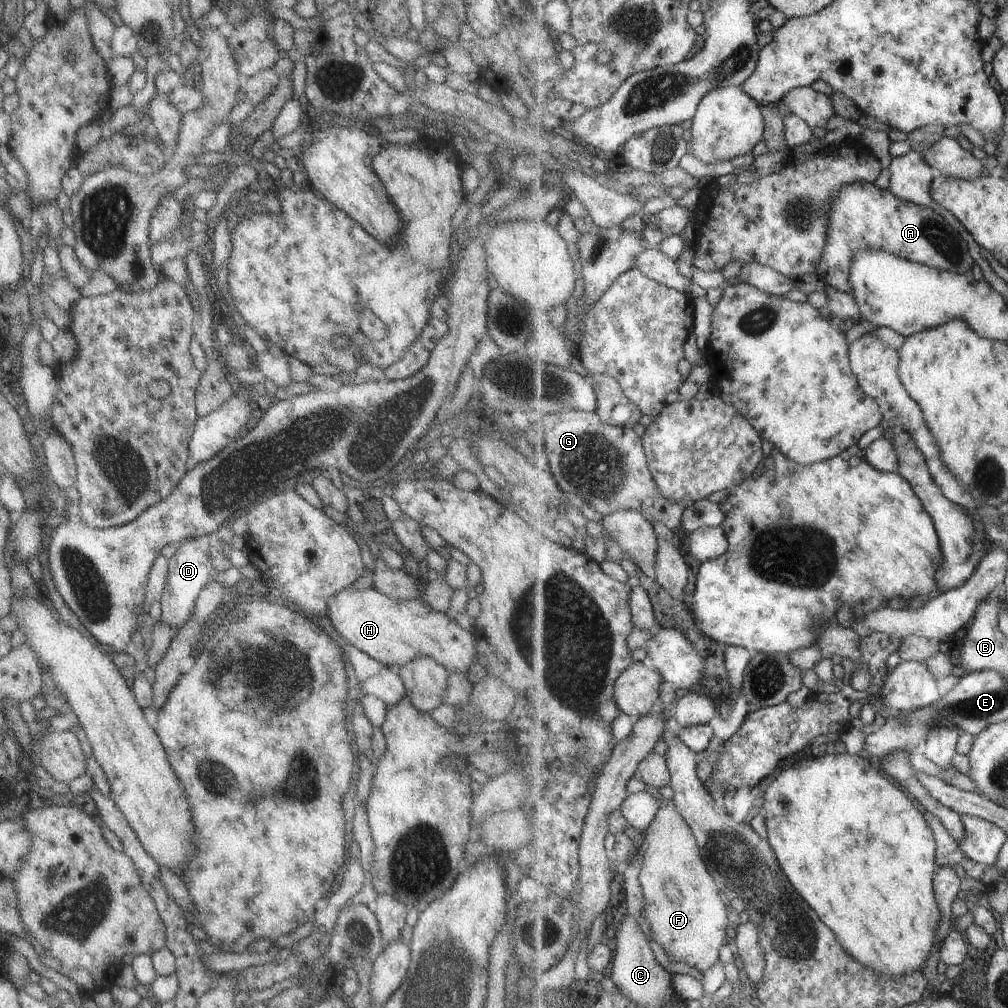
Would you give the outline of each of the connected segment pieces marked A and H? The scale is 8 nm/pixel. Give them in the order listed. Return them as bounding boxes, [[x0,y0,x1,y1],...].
[[819,183,974,293],[325,586,478,672]]

